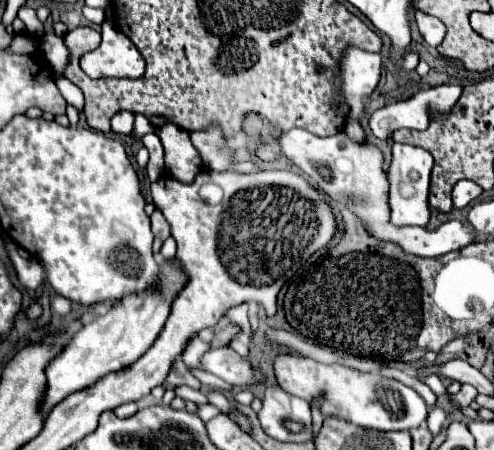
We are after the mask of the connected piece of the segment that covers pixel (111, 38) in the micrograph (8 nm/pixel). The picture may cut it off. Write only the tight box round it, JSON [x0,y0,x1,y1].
[80,21,144,79]

